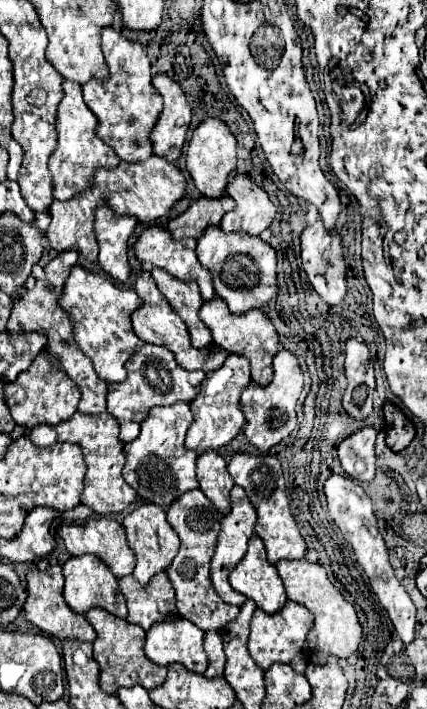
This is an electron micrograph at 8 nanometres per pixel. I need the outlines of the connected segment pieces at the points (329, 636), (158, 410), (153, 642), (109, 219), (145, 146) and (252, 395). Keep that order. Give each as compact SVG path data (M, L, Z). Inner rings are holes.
M307 559L299 561L281 561L275 565L283 583L287 597L291 601L297 601L305 605L313 613L313 627L305 639L303 651L313 659L313 663L325 663L329 655L347 659L361 641L361 625L357 619L357 613L351 603L343 599L343 595L335 589L335 585L329 581L325 569L317 563L309 563Z
M175 403L169 407L153 407L137 439L125 443L125 467L123 479L137 491L145 501L157 503L159 507L169 507L179 495L199 487L197 483L197 453L185 447L185 433L193 423L193 415L187 403Z
M183 617L177 621L161 621L147 631L145 655L163 667L169 663L181 663L195 673L203 673L207 667L203 639L205 633Z
M111 207L95 209L95 235L99 243L99 265L117 281L127 281L131 267L127 261L127 241L137 225L135 217L117 215Z
M103 27L103 55L109 67L107 79L89 79L83 85L83 99L87 107L97 115L97 135L117 151L123 161L139 163L151 157L149 131L161 113L163 99L151 85L151 63L141 43L129 41L121 31Z
M279 347L275 359L273 359L273 379L269 385L259 385L251 381L245 391L241 393L241 411L245 415L245 427L243 435L245 439L255 445L261 451L267 451L269 447L277 445L281 439L285 439L297 425L295 419L295 405L303 389L303 373L297 373L297 357L289 353L287 349Z

